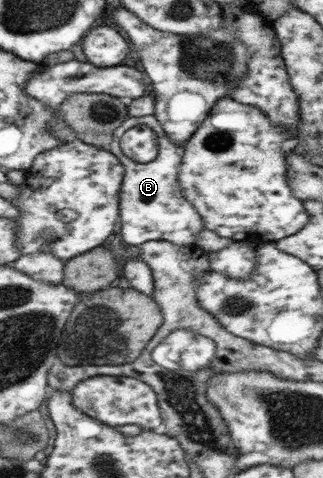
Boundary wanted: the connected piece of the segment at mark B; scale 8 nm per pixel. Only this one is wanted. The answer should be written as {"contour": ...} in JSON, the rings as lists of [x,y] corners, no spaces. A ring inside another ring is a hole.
{"contour":[[[148,115],[128,117],[120,126],[117,126],[117,128],[113,130],[112,139],[107,146],[107,151],[113,155],[113,157],[117,158],[119,164],[123,166],[123,178],[121,179],[120,189],[118,190],[118,221],[121,223],[121,228],[119,228],[121,240],[123,240],[125,244],[136,247],[141,243],[152,240],[165,240],[177,246],[197,247],[194,242],[196,241],[197,234],[204,229],[203,221],[201,221],[201,217],[191,206],[191,203],[185,200],[185,197],[181,194],[180,188],[178,187],[177,173],[183,158],[182,145],[172,142],[172,139],[163,133],[161,125],[157,123],[157,120],[152,115]],[[138,125],[147,126],[157,135],[158,150],[155,159],[145,164],[133,162],[133,160],[125,157],[125,155],[121,153],[119,146],[120,136],[129,130],[129,128]]]}

